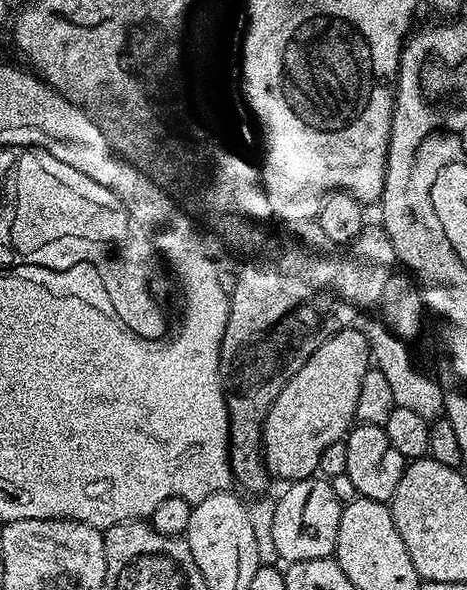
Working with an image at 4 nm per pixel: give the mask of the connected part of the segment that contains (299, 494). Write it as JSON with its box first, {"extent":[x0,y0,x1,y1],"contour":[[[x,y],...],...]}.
{"extent":[272,476,342,563],"contour":[[[313,476],[291,483],[285,490],[288,491],[281,498],[275,499],[272,535],[277,559],[289,563],[333,557],[342,504],[338,496],[334,496],[331,481],[323,476]]]}

